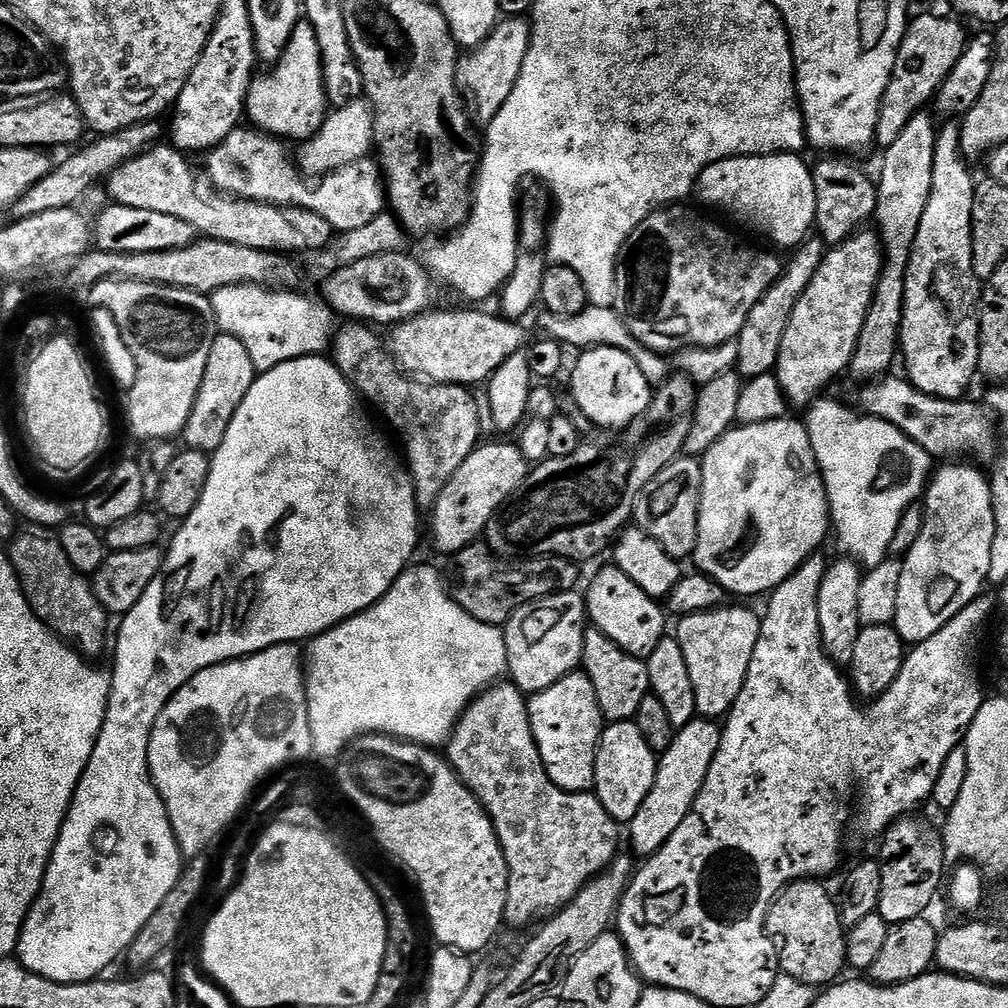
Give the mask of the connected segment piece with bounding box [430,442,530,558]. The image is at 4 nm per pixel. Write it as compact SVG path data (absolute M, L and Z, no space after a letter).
M519 443L488 444L480 447L458 466L454 478L446 482L436 505L430 509L432 516L432 544L445 558L451 558L464 548L477 543L487 533L488 523L494 514L522 486L530 471L530 462Z

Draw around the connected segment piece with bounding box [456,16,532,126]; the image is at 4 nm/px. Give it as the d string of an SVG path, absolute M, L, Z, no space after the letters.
M514 16L501 19L497 23L496 29L486 38L486 42L482 42L477 48L473 48L467 53L468 61L465 64L464 61L457 63L456 83L461 85L463 91L470 97L470 104L474 112L474 107L476 107L475 115L478 120L478 115L480 115L481 125L487 126L496 117L498 110L502 110L502 106L506 106L506 98L510 98L510 94L514 94L514 82L518 82L518 74L522 74L522 62L526 62L526 50L530 50L531 37L532 26L525 17Z

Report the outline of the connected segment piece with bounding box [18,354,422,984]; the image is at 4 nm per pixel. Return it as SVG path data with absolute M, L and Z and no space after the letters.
M327 355L303 356L290 362L282 362L274 366L274 370L257 375L250 386L250 394L242 398L242 406L238 406L238 414L234 414L234 422L230 422L230 430L226 430L226 438L222 438L222 446L211 453L210 478L206 478L206 490L202 490L202 502L179 525L176 537L172 540L168 552L163 553L160 572L146 586L146 594L138 598L138 602L124 613L119 621L120 633L115 633L116 665L112 668L112 689L108 692L108 709L104 712L104 721L100 724L100 733L95 733L94 743L88 754L88 765L84 768L82 778L76 787L74 798L68 807L66 818L62 822L62 830L58 834L58 842L52 851L48 869L44 875L44 884L40 895L28 911L24 919L24 927L20 930L18 959L34 974L42 978L50 978L63 984L81 984L87 980L103 977L104 972L116 959L127 953L128 947L138 938L142 926L150 922L154 910L162 906L166 894L174 890L174 882L178 882L182 871L182 853L176 841L176 832L168 817L166 806L152 784L148 771L148 751L152 741L152 731L158 722L158 714L170 702L170 698L194 674L206 670L210 666L224 664L228 660L243 660L275 644L296 644L300 640L321 636L338 626L343 620L365 612L374 606L394 586L394 582L413 563L412 555L416 552L416 543L420 540L421 509L416 503L416 491L412 485L412 475L408 472L407 463L399 451L388 449L388 440L376 429L376 424L364 413L365 405L352 383L336 368L335 363Z

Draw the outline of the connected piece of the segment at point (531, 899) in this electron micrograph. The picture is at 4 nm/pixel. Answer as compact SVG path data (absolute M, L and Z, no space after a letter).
M497 682L493 684L491 688L484 689L484 691L468 705L468 709L461 714L459 722L456 723L456 728L452 732L452 737L448 739L446 745L446 759L448 763L452 765L452 768L456 771L456 775L460 777L464 785L476 795L478 802L492 820L492 825L496 831L496 837L500 843L501 850L504 852L506 866L508 867L508 897L506 898L504 919L509 925L511 923L528 924L531 920L540 922L559 912L564 905L569 904L572 899L580 893L585 884L589 884L589 882L600 875L604 869L609 868L612 864L612 859L621 851L621 825L606 811L602 806L602 802L595 794L592 792L567 792L559 788L554 782L550 782L550 778L544 769L542 758L538 754L538 746L534 742L534 734L530 726L530 714L528 713L528 696L521 692L515 684L511 682Z

